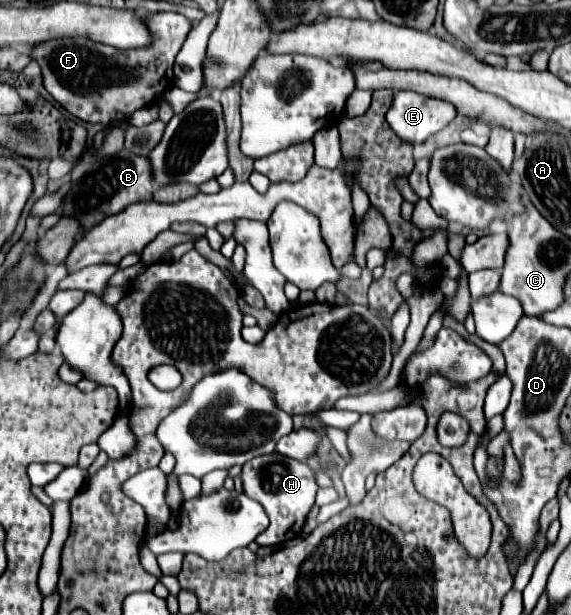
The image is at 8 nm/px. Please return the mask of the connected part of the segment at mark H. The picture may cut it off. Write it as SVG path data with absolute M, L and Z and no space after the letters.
M279 452L265 454L261 458L253 458L243 466L241 480L243 480L245 494L249 498L257 500L269 516L269 528L255 538L255 542L259 546L273 548L273 546L279 546L301 534L307 514L309 514L311 506L315 504L315 494L319 488L315 482L315 474L317 474L317 470L311 468L307 462L287 458Z

